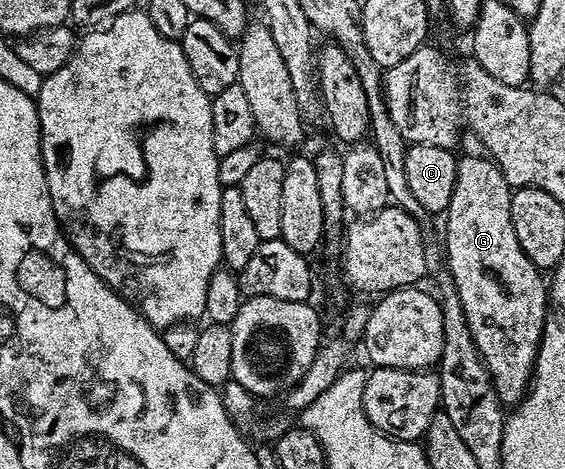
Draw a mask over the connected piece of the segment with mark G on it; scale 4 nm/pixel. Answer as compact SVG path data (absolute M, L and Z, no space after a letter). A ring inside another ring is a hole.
M488 156L481 157L461 157L457 163L457 178L455 179L455 191L451 191L451 203L445 208L443 220L445 220L445 239L443 238L443 246L445 252L445 261L451 275L454 276L455 286L459 291L460 302L463 307L463 315L466 317L467 327L470 328L470 337L474 340L475 347L481 356L486 371L493 381L493 389L497 392L498 399L502 406L513 407L520 403L526 393L531 388L533 379L533 365L537 361L537 352L541 346L541 336L545 330L545 322L547 314L545 314L545 305L547 309L547 281L543 276L542 270L535 267L535 263L531 263L531 259L527 259L527 255L523 251L523 247L519 247L519 235L515 235L515 223L511 223L511 199L513 194L507 179L501 173L501 168L496 162L490 160Z

